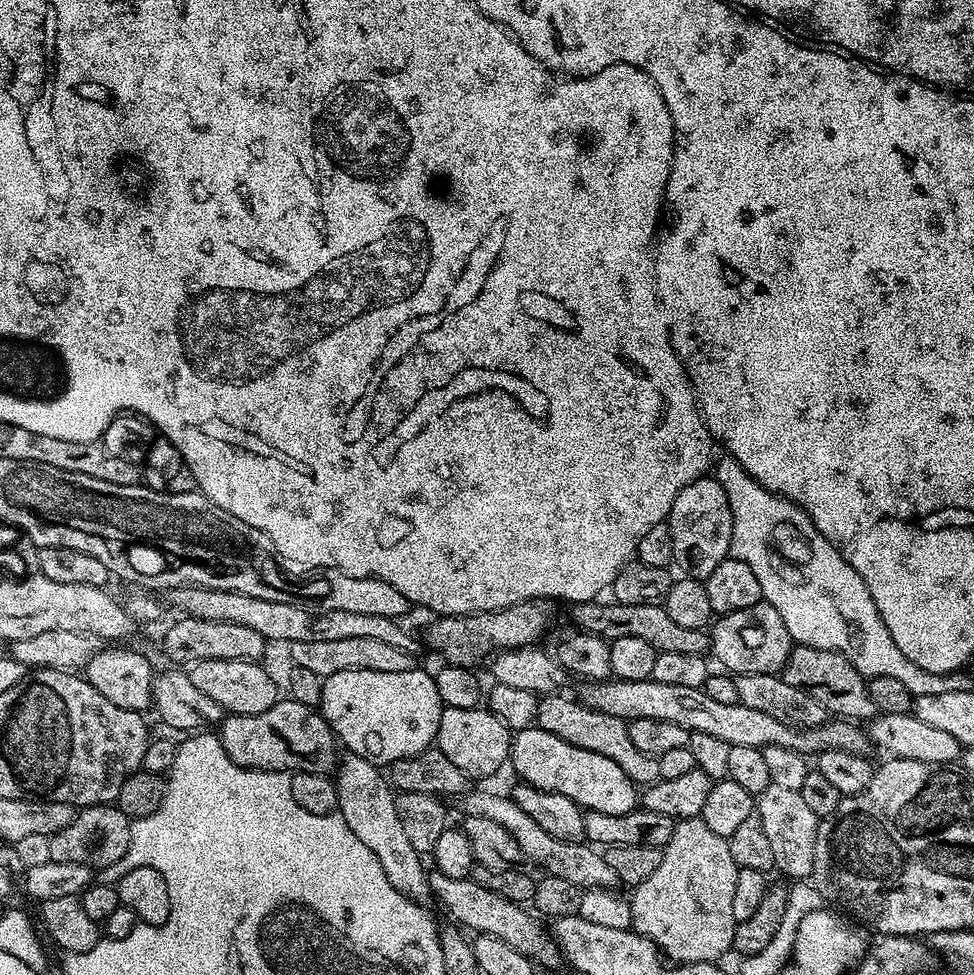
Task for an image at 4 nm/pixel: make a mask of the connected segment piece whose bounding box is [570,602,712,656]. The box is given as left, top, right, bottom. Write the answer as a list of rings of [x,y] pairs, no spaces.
[[[585,602],[571,605],[572,620],[579,631],[598,634],[609,642],[618,638],[643,638],[646,642],[650,642],[650,646],[654,646],[657,652],[704,656],[711,649],[712,638],[705,629],[690,630],[686,626],[678,626],[678,622],[672,621],[661,605],[626,606],[615,602],[600,603]]]

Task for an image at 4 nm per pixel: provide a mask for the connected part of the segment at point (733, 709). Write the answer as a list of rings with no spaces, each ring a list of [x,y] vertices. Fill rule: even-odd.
[[[609,678],[592,682],[582,695],[583,703],[602,714],[614,714],[626,721],[638,718],[658,718],[658,722],[674,722],[674,726],[682,726],[689,732],[714,734],[714,738],[722,738],[732,746],[754,746],[764,749],[774,744],[786,746],[786,750],[794,750],[805,754],[819,754],[826,750],[846,750],[850,754],[865,755],[870,748],[868,733],[859,723],[849,722],[843,718],[832,718],[816,728],[791,728],[778,718],[770,718],[770,714],[762,714],[762,710],[750,710],[750,706],[738,703],[725,706],[710,698],[703,688],[694,686],[673,686],[657,680],[642,682],[626,682]]]

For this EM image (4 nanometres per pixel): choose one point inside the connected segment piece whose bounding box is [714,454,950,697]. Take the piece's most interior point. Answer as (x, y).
(822, 599)

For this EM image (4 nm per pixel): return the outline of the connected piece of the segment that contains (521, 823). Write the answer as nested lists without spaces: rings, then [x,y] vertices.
[[[469,790],[462,797],[464,803],[464,816],[477,816],[478,818],[491,818],[493,822],[498,822],[502,830],[510,830],[514,842],[522,850],[524,860],[530,862],[533,860],[538,867],[549,876],[566,878],[566,882],[574,882],[574,886],[582,889],[590,888],[611,888],[617,887],[618,881],[614,870],[604,857],[604,852],[599,847],[593,846],[587,842],[575,844],[574,842],[561,842],[558,838],[550,838],[538,822],[532,821],[527,814],[523,813],[522,808],[515,804],[511,795],[504,794],[499,796],[496,792],[475,792]]]

